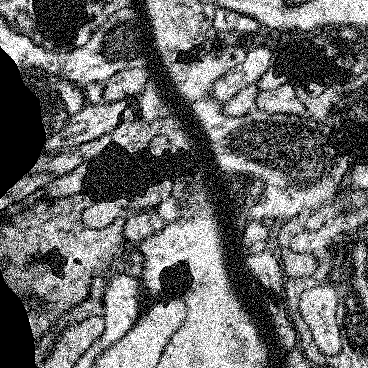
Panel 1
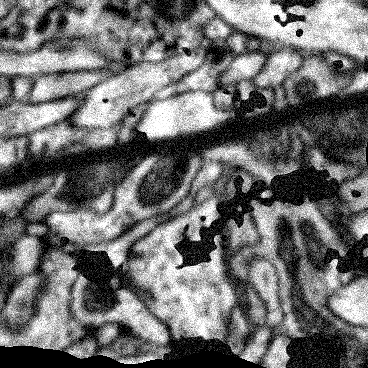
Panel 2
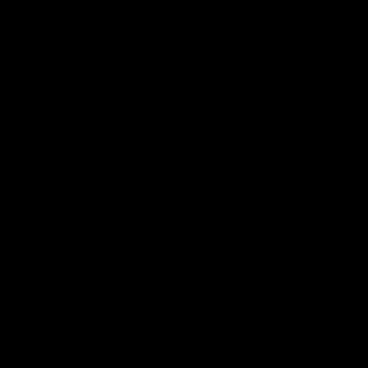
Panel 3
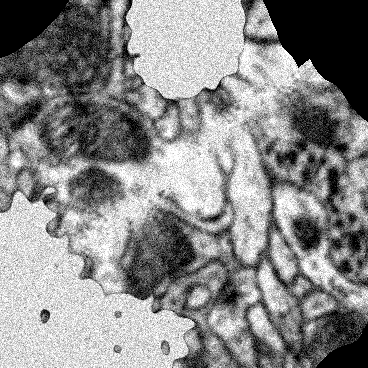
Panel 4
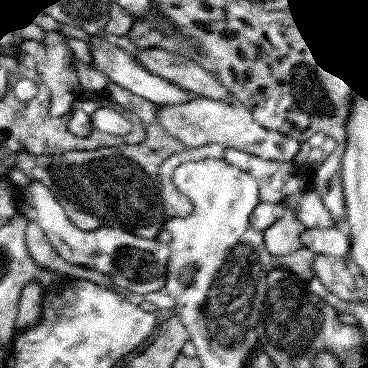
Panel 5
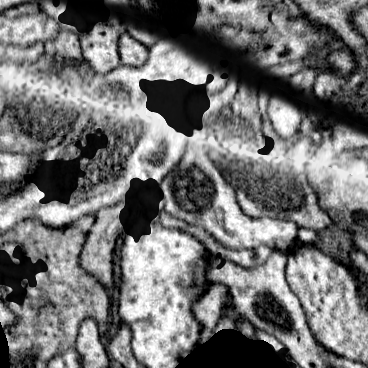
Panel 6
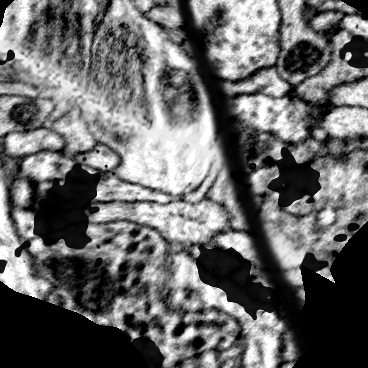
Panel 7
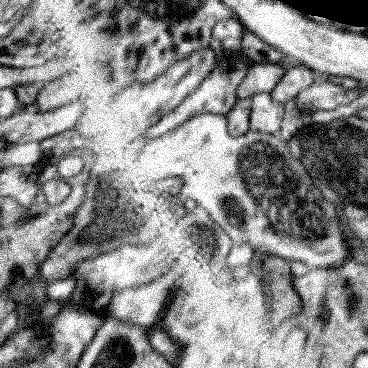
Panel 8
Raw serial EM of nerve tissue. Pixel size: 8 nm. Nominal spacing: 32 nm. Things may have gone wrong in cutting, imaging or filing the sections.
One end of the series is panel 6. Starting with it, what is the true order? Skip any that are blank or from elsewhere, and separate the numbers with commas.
6, 5, 8, 2, 7, 4, 1

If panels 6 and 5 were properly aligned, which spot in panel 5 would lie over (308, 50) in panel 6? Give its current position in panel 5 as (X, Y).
(178, 11)

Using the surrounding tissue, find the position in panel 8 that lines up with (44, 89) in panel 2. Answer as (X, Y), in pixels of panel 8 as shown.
(47, 100)

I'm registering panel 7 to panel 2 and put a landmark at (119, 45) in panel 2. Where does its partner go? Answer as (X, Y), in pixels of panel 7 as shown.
(164, 267)

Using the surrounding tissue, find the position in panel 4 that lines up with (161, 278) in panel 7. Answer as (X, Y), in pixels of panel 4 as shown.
(297, 189)

